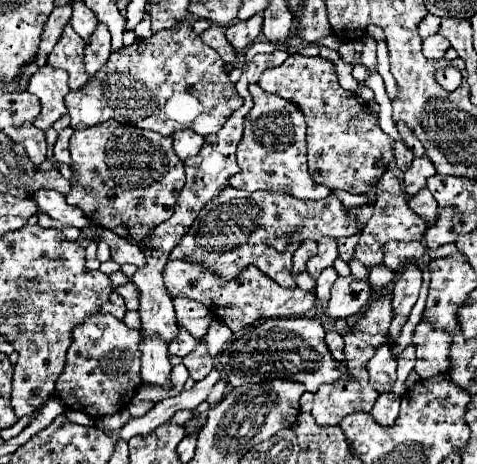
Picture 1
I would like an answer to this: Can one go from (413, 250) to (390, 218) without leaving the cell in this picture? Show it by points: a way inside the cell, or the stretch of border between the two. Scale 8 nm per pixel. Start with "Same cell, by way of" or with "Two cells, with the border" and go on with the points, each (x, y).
Two cells, with the border (384, 264), (383, 247), (386, 246), (388, 242), (414, 240), (421, 242)

